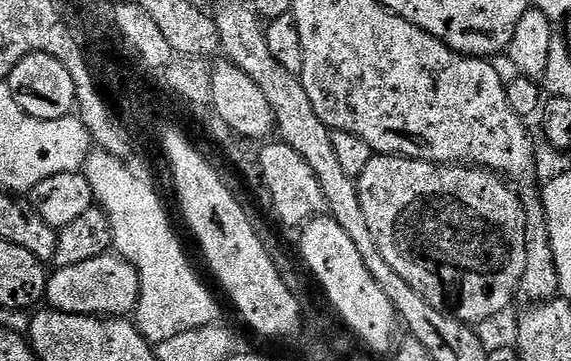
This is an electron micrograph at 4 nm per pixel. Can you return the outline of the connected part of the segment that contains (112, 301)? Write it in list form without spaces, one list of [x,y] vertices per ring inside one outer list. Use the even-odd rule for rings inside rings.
[[[119,255],[86,259],[86,263],[56,269],[49,276],[46,301],[51,308],[63,313],[124,319],[135,310],[140,301],[140,276],[136,268]]]

